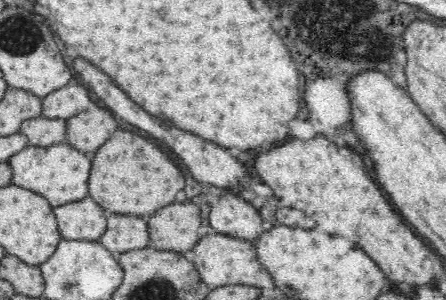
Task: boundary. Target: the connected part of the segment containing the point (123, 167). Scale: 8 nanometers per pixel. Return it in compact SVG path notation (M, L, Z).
M118 128L98 151L91 154L87 194L107 214L126 214L147 219L156 210L176 202L176 194L184 189L184 174L154 142L133 132Z

